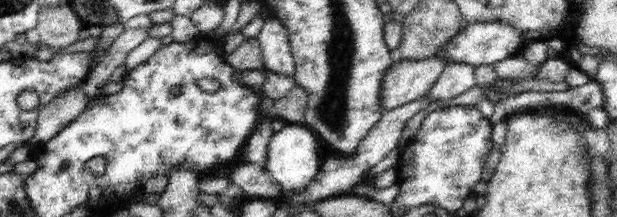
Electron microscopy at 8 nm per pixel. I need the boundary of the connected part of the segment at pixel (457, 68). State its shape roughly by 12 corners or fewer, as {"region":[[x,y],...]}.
{"region":[[449,62],[430,92],[435,102],[476,86],[471,64]]}

